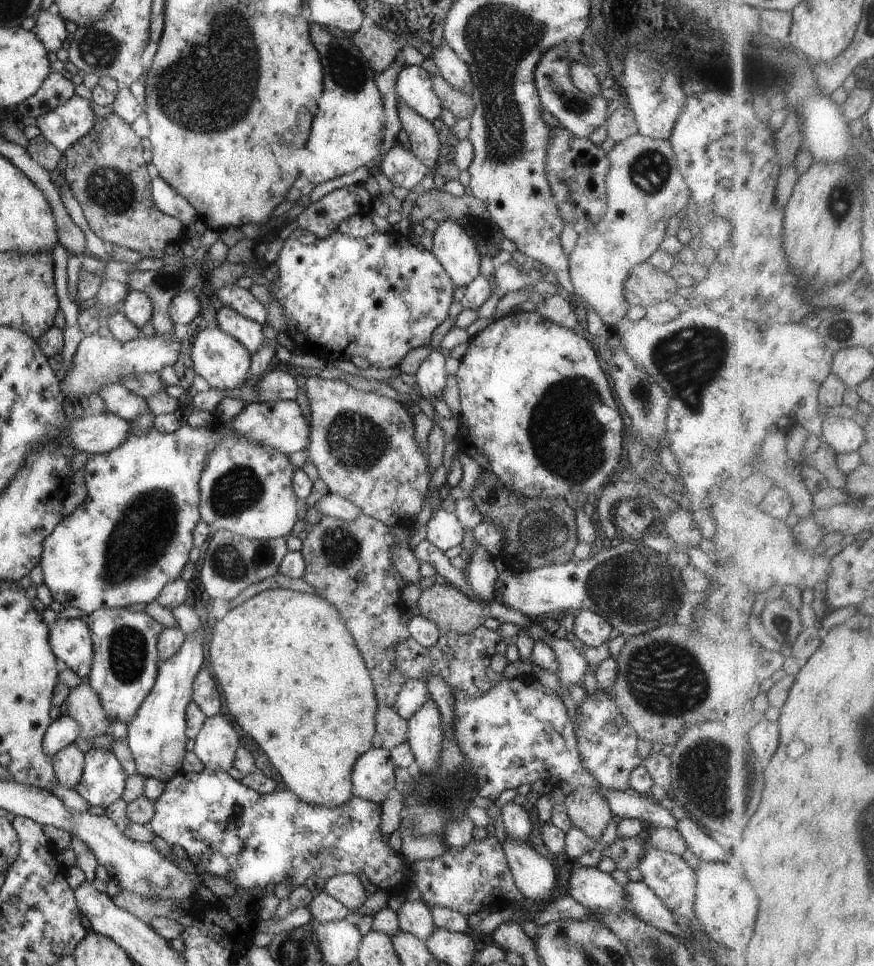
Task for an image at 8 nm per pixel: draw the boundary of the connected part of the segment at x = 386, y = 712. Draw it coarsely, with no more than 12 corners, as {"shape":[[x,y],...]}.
{"shape":[[379,706],[375,725],[391,751],[408,740],[407,720]]}

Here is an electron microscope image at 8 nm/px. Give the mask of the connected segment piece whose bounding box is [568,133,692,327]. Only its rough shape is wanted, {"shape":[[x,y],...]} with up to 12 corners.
{"shape":[[669,139],[607,154],[607,211],[569,254],[572,294],[608,327],[624,283],[691,192]]}

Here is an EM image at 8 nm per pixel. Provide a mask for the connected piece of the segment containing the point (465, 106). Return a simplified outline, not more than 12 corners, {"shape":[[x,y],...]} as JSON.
{"shape":[[441,75],[431,77],[443,108],[457,119],[469,117],[475,102]]}

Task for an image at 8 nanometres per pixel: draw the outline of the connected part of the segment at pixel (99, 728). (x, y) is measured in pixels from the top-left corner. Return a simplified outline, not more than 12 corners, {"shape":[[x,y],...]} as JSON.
{"shape":[[81,683],[65,698],[87,739],[111,733],[98,693]]}

